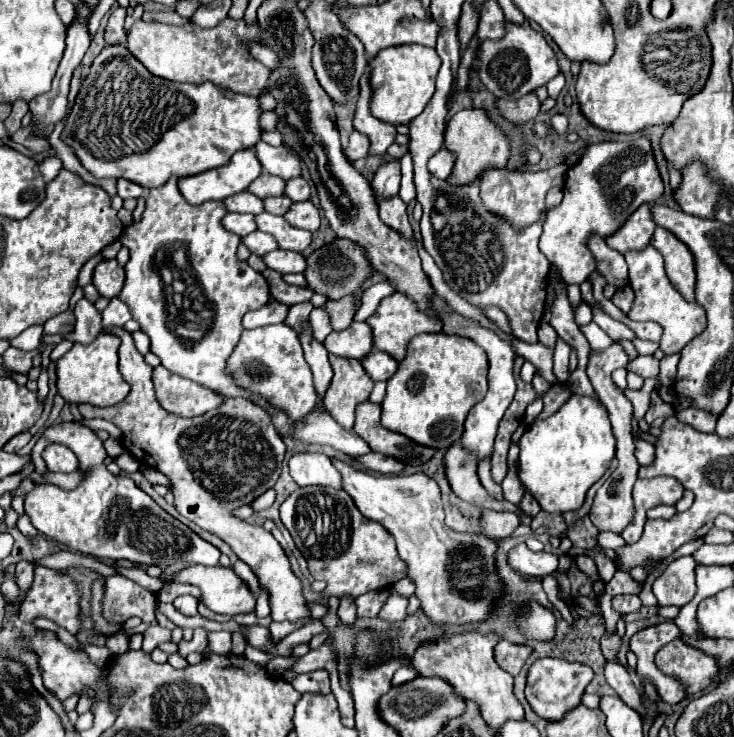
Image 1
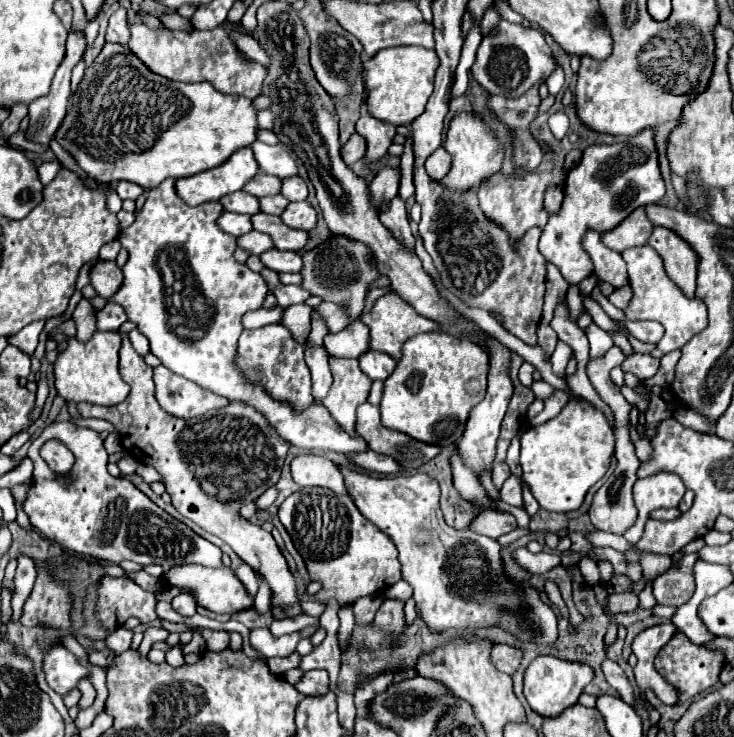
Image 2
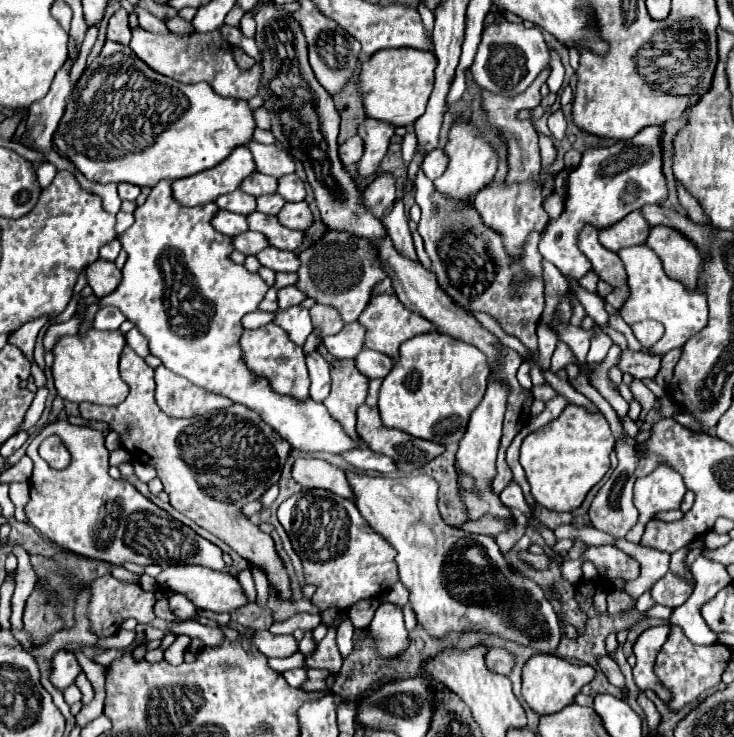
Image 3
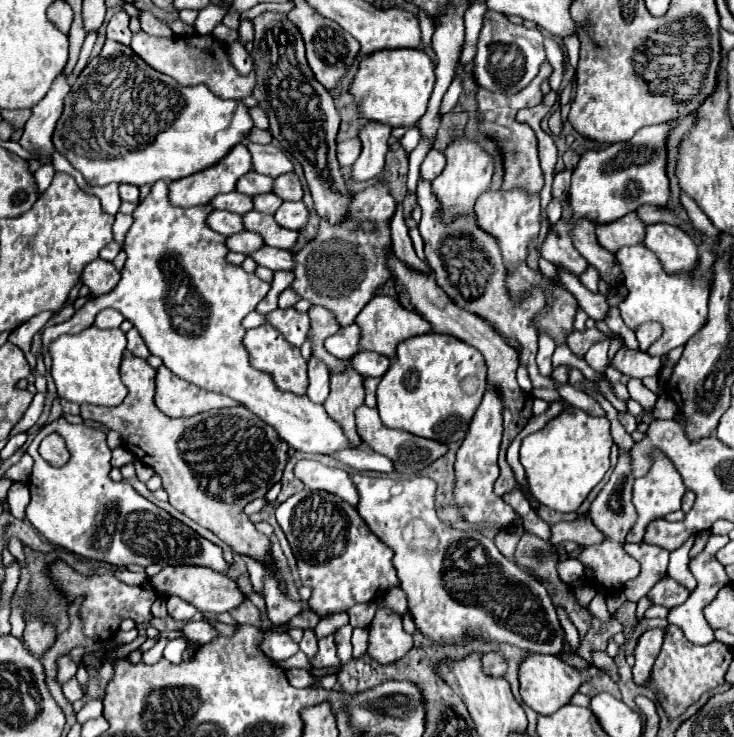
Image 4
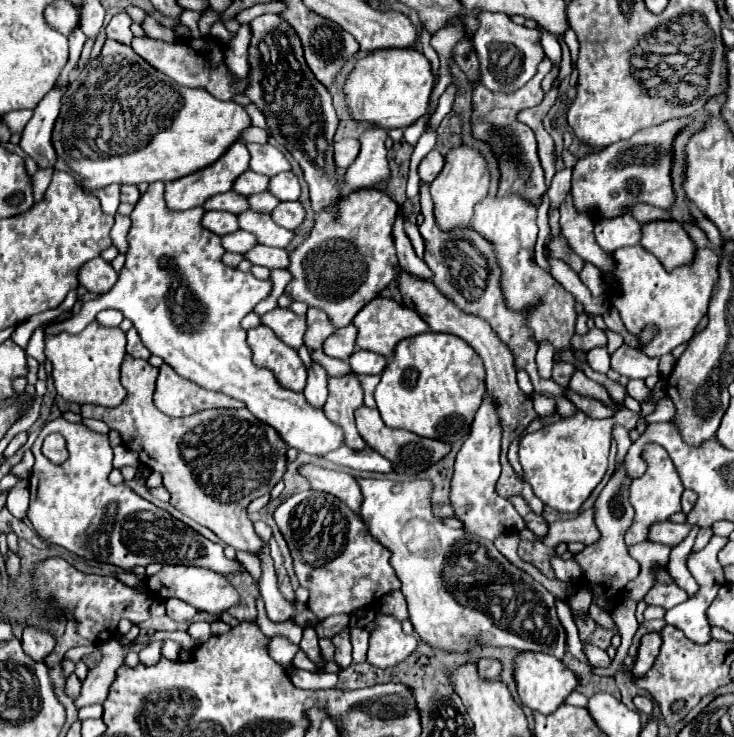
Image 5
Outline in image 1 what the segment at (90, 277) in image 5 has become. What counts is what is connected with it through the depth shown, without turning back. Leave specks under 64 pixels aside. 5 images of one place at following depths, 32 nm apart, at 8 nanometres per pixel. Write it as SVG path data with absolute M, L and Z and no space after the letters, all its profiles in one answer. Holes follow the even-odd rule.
M104 260L94 270L94 286L106 298L114 298L120 294L124 286L124 266L118 260Z

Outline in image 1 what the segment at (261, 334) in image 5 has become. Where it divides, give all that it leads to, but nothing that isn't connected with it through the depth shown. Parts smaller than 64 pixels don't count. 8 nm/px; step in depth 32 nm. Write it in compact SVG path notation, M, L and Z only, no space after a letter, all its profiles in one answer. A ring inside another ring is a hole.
M286 324L244 330L238 346L232 352L232 358L228 358L228 372L236 376L240 388L248 388L258 396L264 396L274 408L284 408L292 420L308 414L318 398L312 372L302 354L300 340L296 332Z

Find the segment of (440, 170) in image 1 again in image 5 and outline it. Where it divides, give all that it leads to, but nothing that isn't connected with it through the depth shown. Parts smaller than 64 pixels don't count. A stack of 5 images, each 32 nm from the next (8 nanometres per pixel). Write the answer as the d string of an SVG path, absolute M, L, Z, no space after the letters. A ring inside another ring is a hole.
M438 150L428 152L428 156L426 156L426 158L420 162L420 166L418 166L420 180L430 184L430 182L440 174L442 168L444 168L444 156L442 156Z

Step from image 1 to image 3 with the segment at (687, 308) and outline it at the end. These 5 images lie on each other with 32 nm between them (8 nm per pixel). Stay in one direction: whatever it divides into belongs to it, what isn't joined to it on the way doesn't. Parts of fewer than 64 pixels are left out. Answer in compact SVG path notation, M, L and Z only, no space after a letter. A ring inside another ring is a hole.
M646 244L632 246L618 252L626 272L628 272L628 286L630 286L630 298L622 306L622 318L626 324L642 322L642 320L658 320L666 332L660 338L658 344L652 346L652 352L666 354L672 348L682 348L690 336L700 332L708 322L708 306L706 296L702 292L688 292L680 282L666 276L660 258L656 252L652 252Z

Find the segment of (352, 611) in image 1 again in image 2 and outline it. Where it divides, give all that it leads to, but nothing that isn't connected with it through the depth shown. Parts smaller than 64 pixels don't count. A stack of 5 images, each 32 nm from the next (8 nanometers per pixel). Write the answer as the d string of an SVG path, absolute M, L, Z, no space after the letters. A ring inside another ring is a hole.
M344 604L344 606L340 606L340 610L338 610L338 616L340 616L340 636L342 636L342 640L346 640L348 636L350 636L350 632L352 632L352 628L354 628L354 612L352 612L352 604Z

